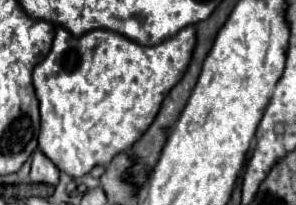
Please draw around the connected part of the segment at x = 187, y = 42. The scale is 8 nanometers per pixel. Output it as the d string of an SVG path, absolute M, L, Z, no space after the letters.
M193 25L181 29L177 35L155 47L137 45L135 41L109 29L95 29L75 37L67 29L59 27L55 31L49 55L33 71L33 85L41 103L41 151L61 171L75 179L87 175L95 165L109 165L117 153L127 151L149 129L165 95L181 81L181 75L187 71L195 41L197 37Z

